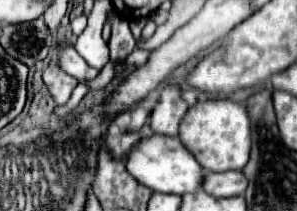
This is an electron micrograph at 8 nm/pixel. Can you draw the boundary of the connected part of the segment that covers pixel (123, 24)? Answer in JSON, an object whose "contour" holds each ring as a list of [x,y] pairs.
{"contour":[[[124,16],[112,18],[112,38],[110,38],[108,46],[110,46],[112,60],[122,60],[136,48],[136,40],[132,38],[130,28],[128,28],[128,20]]]}

